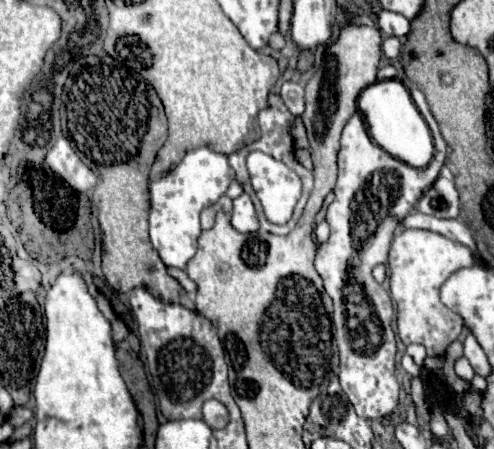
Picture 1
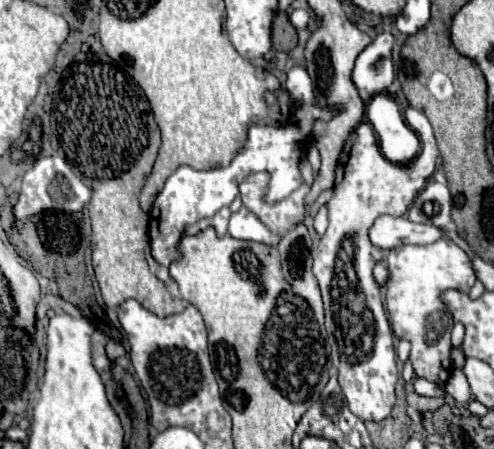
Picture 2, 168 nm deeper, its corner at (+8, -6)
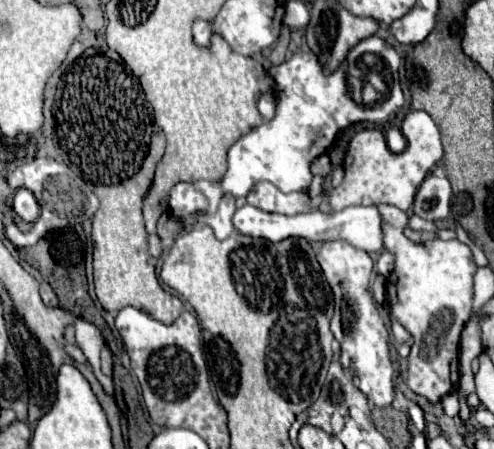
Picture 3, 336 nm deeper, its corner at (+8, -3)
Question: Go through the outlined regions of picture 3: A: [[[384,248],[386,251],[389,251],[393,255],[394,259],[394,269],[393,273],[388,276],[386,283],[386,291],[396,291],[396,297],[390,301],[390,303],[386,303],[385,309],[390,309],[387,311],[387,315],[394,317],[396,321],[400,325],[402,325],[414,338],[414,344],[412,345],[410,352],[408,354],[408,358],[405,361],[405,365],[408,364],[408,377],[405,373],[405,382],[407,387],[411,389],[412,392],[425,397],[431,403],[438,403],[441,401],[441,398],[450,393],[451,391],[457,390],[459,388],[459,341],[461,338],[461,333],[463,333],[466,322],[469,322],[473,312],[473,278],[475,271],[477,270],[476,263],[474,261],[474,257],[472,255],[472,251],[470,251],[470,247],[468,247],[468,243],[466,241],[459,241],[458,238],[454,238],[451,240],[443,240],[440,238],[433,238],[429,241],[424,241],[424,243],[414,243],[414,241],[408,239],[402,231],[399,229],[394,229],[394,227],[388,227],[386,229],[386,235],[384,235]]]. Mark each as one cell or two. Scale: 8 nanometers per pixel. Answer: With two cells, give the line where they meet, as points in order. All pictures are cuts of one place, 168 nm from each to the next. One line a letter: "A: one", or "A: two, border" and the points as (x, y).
A: one

